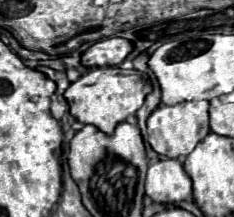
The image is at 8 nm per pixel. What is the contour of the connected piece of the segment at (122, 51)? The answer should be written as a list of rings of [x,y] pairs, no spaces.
[[[106,38],[106,40],[100,40],[100,42],[92,44],[82,54],[82,64],[86,68],[120,66],[132,50],[134,50],[134,46],[126,38]]]

